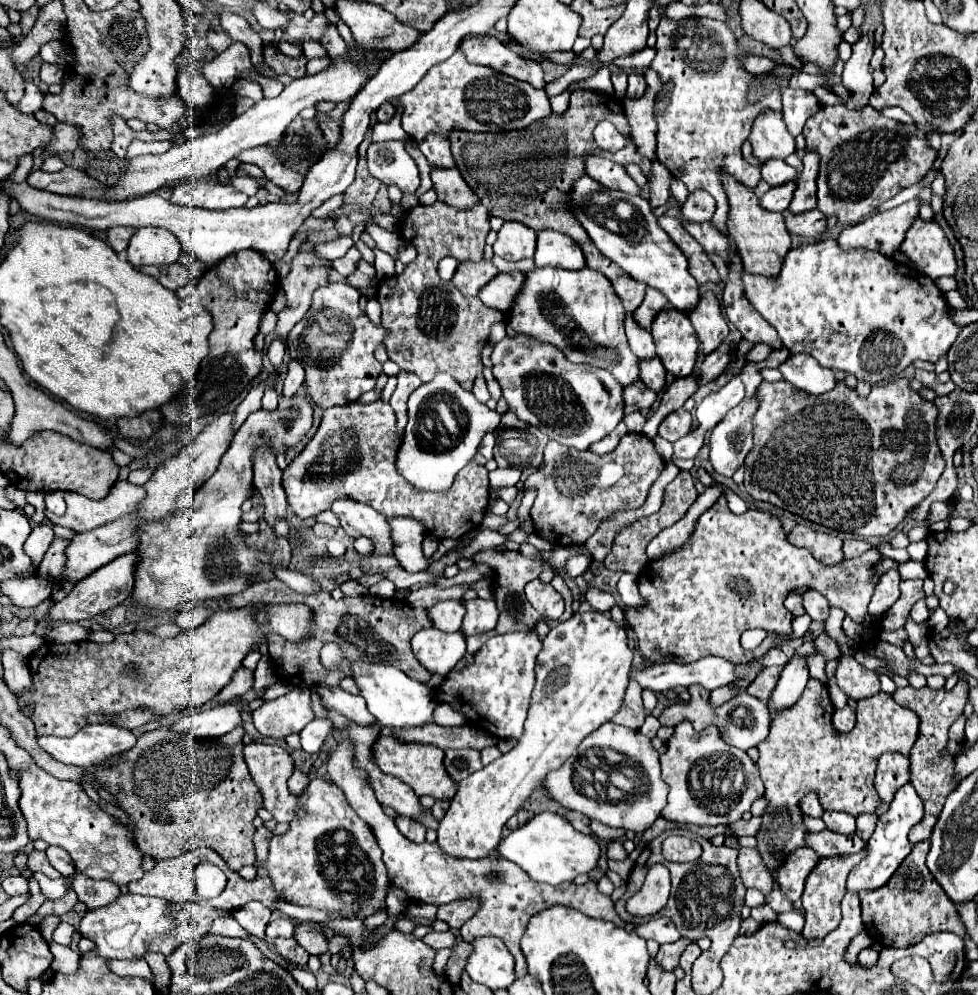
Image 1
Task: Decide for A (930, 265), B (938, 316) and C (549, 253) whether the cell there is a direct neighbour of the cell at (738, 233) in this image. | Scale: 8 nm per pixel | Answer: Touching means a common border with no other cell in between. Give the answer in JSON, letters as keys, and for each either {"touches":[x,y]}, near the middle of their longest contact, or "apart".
{"A":"apart","B":{"touches":[765,276]},"C":"apart"}

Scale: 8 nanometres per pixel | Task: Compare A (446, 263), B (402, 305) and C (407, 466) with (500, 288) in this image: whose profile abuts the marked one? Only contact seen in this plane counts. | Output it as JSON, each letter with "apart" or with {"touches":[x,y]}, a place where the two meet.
{"A":"apart","B":{"touches":[481,301]},"C":"apart"}

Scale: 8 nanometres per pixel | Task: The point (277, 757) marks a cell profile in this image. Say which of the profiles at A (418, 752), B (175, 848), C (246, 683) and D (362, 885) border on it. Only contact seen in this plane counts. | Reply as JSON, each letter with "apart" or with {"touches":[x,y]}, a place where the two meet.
{"A":"apart","B":{"touches":[252,777]},"C":"apart","D":{"touches":[297,810]}}

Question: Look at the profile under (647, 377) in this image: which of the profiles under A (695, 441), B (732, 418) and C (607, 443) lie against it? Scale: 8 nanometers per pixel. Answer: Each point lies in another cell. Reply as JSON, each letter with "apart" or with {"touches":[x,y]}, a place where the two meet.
{"A":"apart","B":"apart","C":"apart"}

